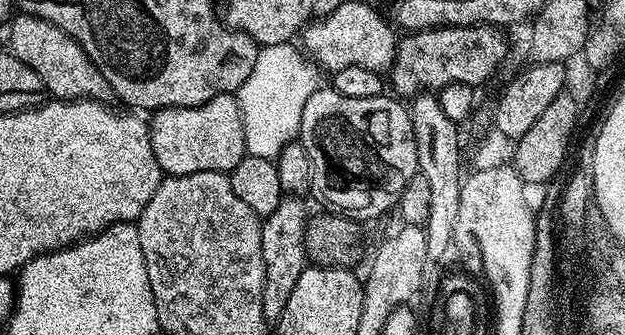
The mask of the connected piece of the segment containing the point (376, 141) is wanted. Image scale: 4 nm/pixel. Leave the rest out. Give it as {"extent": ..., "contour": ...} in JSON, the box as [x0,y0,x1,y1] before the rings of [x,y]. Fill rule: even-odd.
{"extent":[297,86,419,222],"contour":[[[320,86],[313,94],[309,94],[309,102],[305,102],[305,111],[301,113],[301,126],[297,137],[298,143],[305,146],[309,154],[309,162],[313,162],[313,182],[311,183],[310,195],[316,196],[323,203],[324,209],[338,212],[340,214],[350,214],[360,222],[368,222],[374,216],[383,216],[387,211],[394,209],[401,198],[401,190],[409,186],[409,178],[413,178],[419,171],[417,158],[417,142],[414,140],[413,126],[411,125],[411,114],[406,107],[399,105],[398,99],[384,94],[373,98],[349,98],[346,94],[337,94],[337,90],[330,86]]]}

